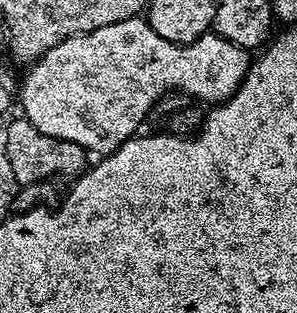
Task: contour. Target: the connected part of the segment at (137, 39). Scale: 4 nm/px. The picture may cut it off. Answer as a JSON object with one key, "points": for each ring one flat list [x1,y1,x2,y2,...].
{"points":[[142,16,130,17,109,27,80,33,78,37,67,37,34,62,26,70,27,78,23,81,21,113,37,127,37,131,53,135,53,139,72,141,92,154,106,155,140,132,139,124,150,115,151,109,153,113,169,91,188,99,196,97,194,100,199,103,229,100,251,69,252,60,248,50,221,39,213,31,204,33,188,45,174,45,172,41,161,39]]}

